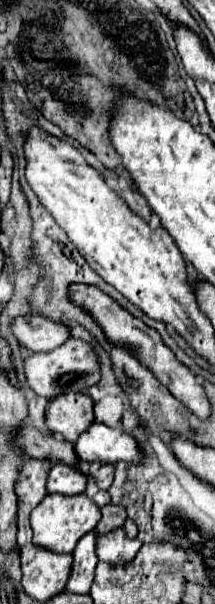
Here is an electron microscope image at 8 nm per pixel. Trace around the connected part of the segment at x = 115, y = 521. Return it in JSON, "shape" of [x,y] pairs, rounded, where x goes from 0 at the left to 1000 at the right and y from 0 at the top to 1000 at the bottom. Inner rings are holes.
{"shape":[[[502,834],[474,841],[474,861],[437,874],[437,884],[474,887],[474,884],[512,881],[521,874],[558,874],[577,868],[577,861],[586,861],[586,844],[567,844],[567,838]]]}

